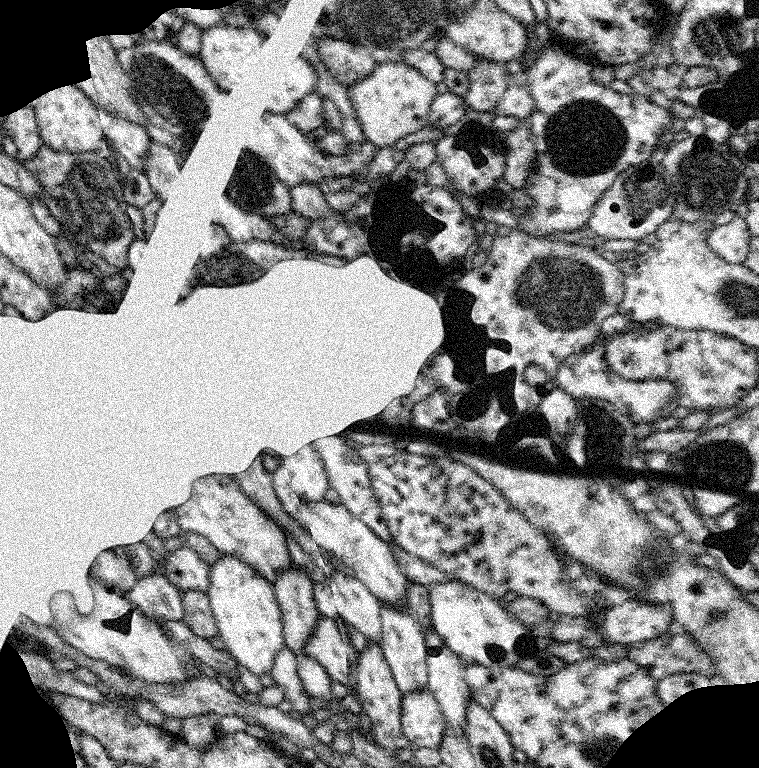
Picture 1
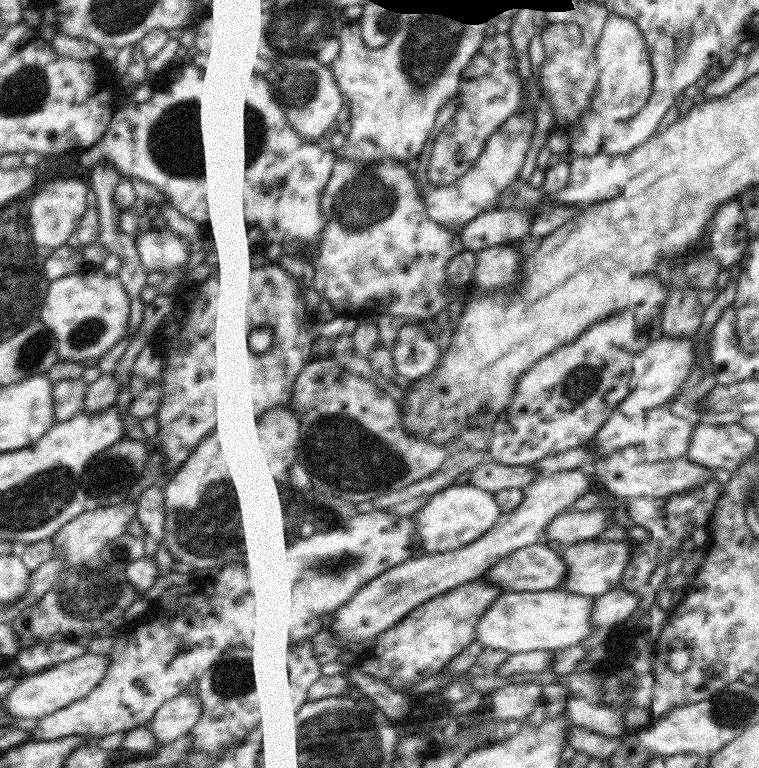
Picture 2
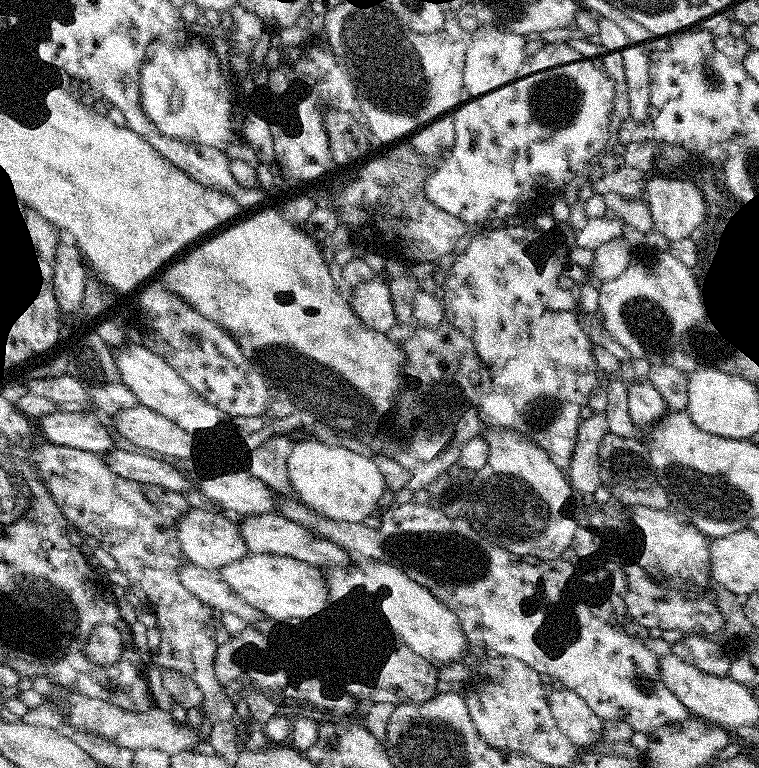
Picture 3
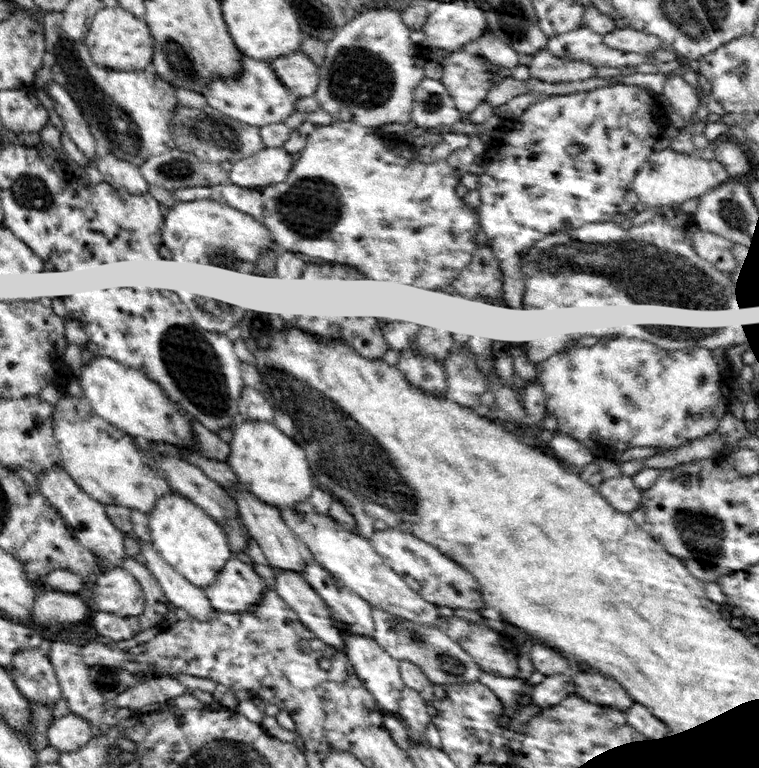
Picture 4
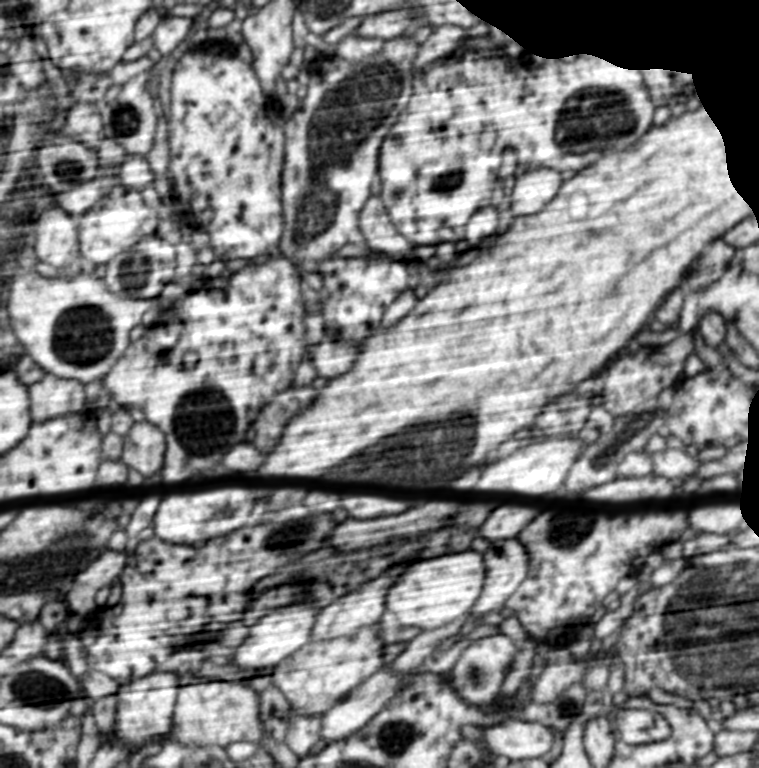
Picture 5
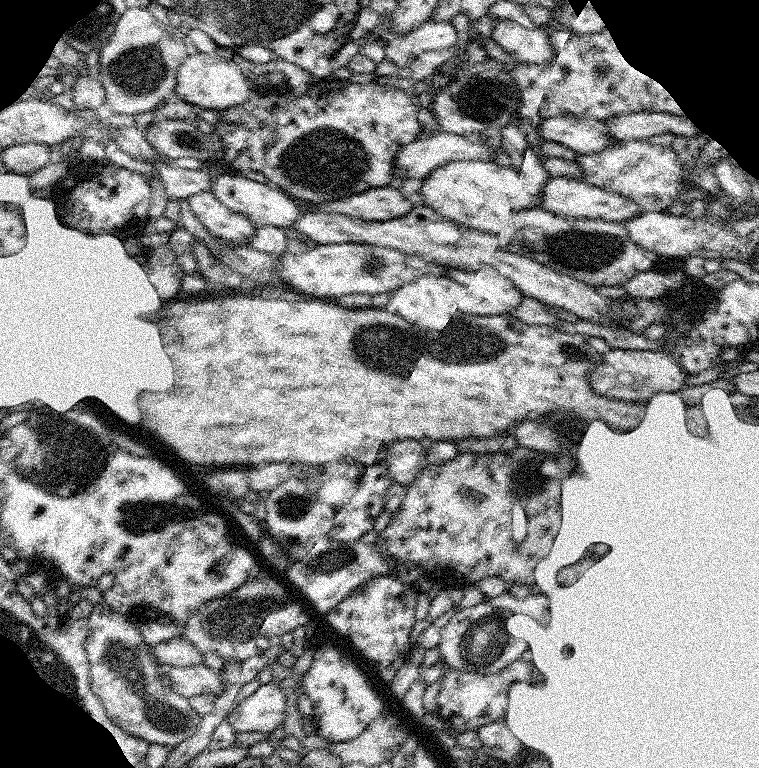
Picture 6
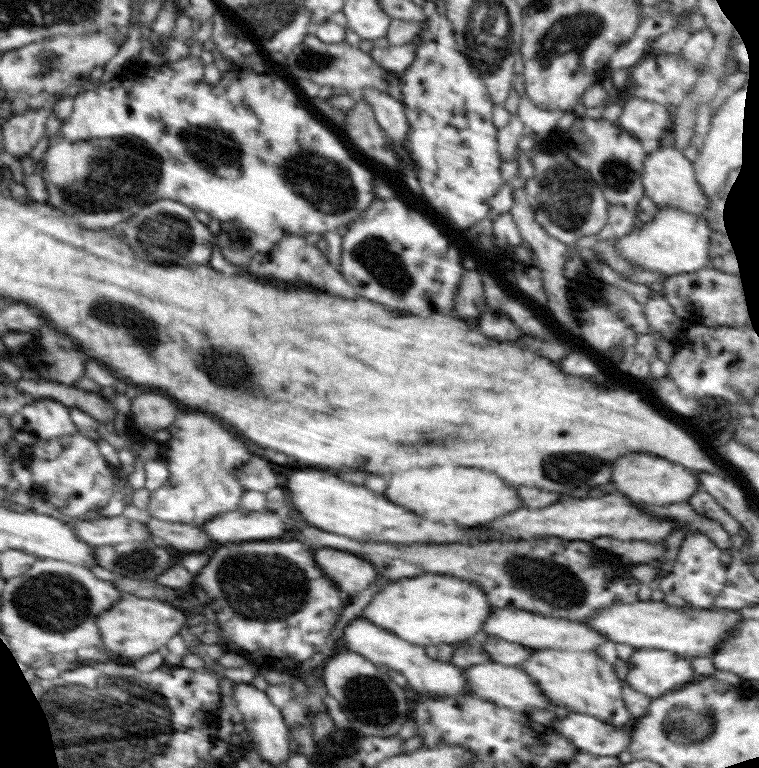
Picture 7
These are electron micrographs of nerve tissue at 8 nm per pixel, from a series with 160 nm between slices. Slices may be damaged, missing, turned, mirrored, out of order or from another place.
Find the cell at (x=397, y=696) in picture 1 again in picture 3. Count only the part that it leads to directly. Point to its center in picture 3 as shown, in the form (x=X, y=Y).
(x=127, y=464)

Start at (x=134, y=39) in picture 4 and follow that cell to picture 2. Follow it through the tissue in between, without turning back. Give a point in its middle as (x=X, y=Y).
(x=3, y=580)

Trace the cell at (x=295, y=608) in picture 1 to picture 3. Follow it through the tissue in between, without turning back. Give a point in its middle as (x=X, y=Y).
(x=272, y=535)

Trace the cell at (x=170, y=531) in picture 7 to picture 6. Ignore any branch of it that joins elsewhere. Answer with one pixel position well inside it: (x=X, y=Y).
(x=180, y=183)

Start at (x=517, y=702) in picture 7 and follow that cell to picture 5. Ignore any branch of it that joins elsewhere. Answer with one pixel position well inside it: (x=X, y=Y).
(x=417, y=649)

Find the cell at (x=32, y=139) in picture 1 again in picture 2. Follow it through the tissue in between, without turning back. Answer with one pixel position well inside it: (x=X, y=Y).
(x=2, y=636)

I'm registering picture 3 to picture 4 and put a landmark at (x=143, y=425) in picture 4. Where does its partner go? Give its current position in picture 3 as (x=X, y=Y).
(x=414, y=626)

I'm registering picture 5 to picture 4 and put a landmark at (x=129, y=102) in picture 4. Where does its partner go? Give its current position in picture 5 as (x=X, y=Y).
(x=55, y=528)

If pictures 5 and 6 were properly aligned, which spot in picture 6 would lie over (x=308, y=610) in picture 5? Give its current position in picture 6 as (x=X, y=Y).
(x=587, y=231)

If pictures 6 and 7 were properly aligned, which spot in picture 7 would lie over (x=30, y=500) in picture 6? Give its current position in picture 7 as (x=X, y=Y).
(x=100, y=125)

